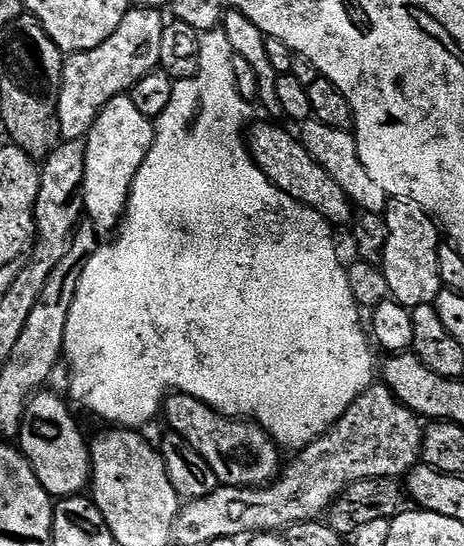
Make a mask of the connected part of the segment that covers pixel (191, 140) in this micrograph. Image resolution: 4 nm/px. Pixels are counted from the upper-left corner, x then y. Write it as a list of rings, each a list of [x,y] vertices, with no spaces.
[[[224,29],[202,31],[200,32],[200,37],[199,69],[195,73],[195,77],[191,77],[190,79],[179,79],[174,82],[171,102],[167,104],[167,109],[163,109],[163,113],[155,121],[155,138],[151,145],[151,153],[147,153],[147,161],[143,161],[143,165],[139,169],[139,173],[133,182],[133,188],[129,191],[129,206],[125,209],[125,218],[121,220],[119,226],[116,228],[115,234],[112,236],[114,239],[111,240],[106,247],[105,244],[98,246],[97,252],[93,254],[91,261],[87,261],[87,265],[83,269],[83,277],[79,277],[79,289],[75,293],[75,301],[71,301],[71,313],[67,313],[67,329],[65,330],[64,354],[67,356],[67,363],[69,359],[69,391],[73,394],[74,400],[72,399],[72,402],[74,404],[77,402],[79,406],[86,407],[91,414],[98,415],[101,419],[106,419],[106,421],[109,422],[106,424],[116,425],[121,429],[145,429],[141,427],[147,426],[156,415],[158,418],[159,412],[162,410],[163,404],[170,393],[177,392],[183,395],[190,395],[199,401],[203,401],[208,407],[214,407],[214,409],[221,412],[222,415],[240,417],[246,421],[256,423],[257,426],[262,427],[264,431],[273,438],[274,443],[280,445],[282,448],[293,447],[292,449],[300,449],[316,441],[325,430],[333,426],[338,419],[345,416],[346,409],[348,409],[368,387],[374,386],[374,348],[371,346],[371,339],[367,334],[366,328],[365,331],[361,328],[362,312],[359,310],[355,297],[353,296],[346,264],[344,262],[341,264],[341,259],[337,256],[337,243],[333,240],[333,234],[335,234],[334,228],[322,215],[315,213],[310,207],[304,207],[299,201],[295,201],[287,193],[280,191],[279,188],[258,169],[253,160],[253,156],[249,154],[247,139],[243,132],[250,122],[250,104],[243,97],[239,97],[239,89],[235,89],[235,73],[231,70],[231,61],[234,56],[233,46],[231,45],[231,41],[227,41],[227,33]]]

